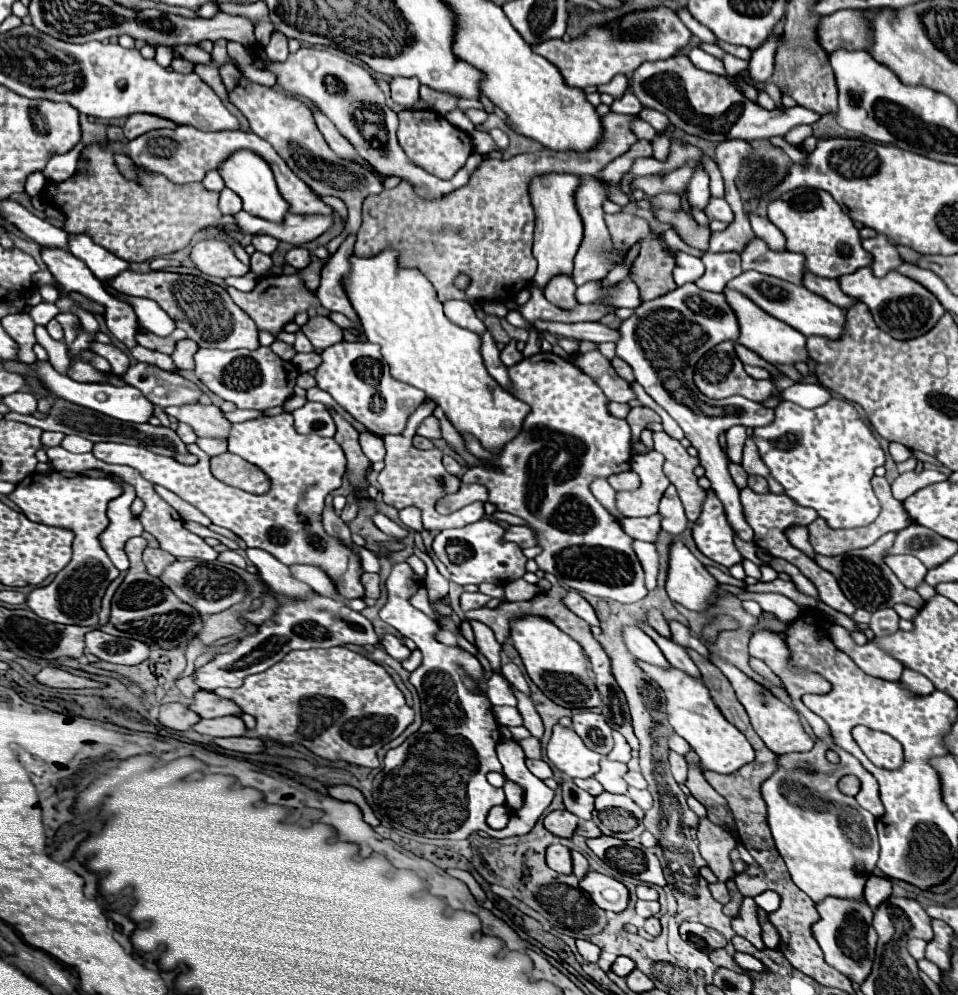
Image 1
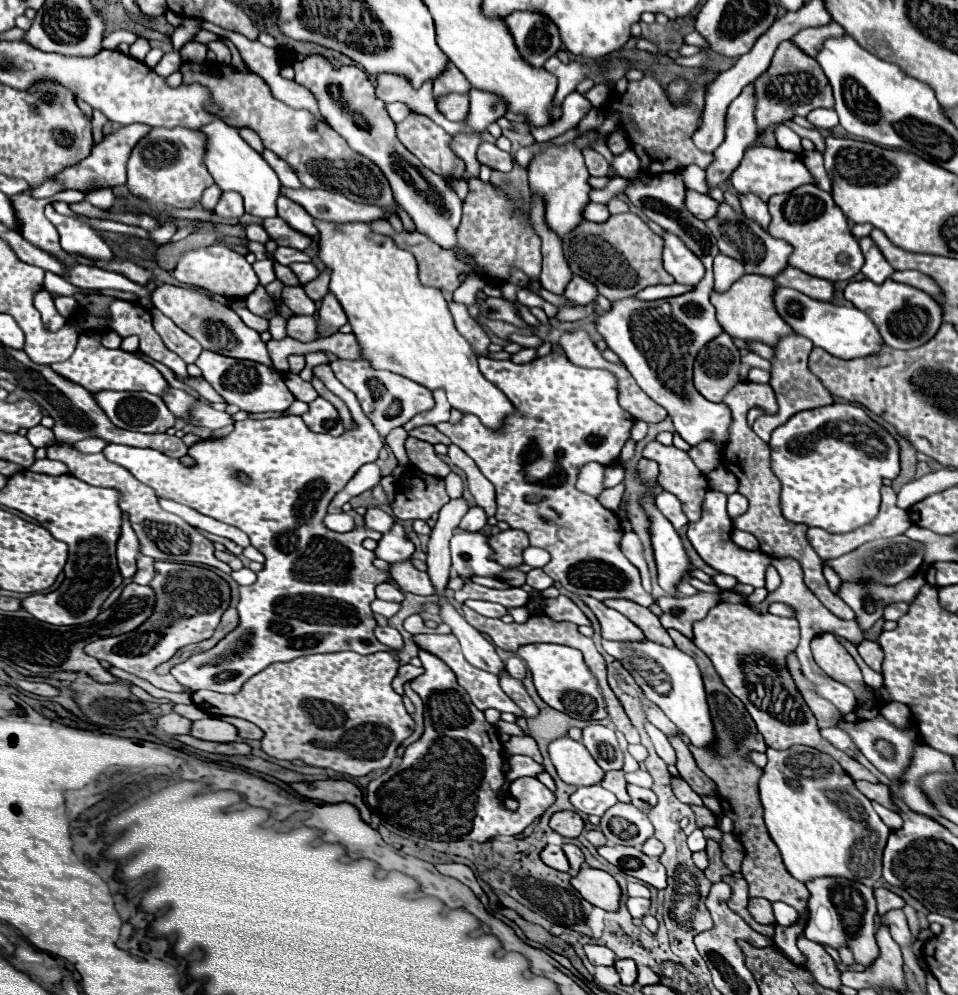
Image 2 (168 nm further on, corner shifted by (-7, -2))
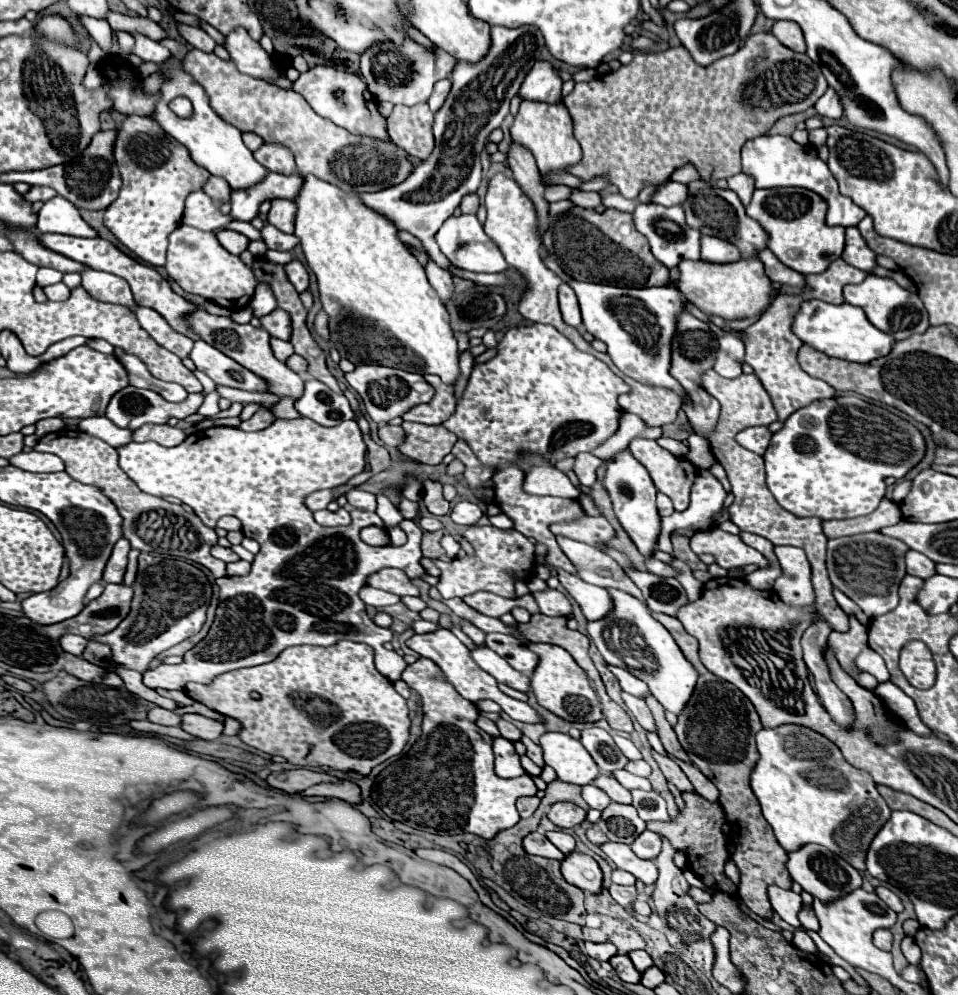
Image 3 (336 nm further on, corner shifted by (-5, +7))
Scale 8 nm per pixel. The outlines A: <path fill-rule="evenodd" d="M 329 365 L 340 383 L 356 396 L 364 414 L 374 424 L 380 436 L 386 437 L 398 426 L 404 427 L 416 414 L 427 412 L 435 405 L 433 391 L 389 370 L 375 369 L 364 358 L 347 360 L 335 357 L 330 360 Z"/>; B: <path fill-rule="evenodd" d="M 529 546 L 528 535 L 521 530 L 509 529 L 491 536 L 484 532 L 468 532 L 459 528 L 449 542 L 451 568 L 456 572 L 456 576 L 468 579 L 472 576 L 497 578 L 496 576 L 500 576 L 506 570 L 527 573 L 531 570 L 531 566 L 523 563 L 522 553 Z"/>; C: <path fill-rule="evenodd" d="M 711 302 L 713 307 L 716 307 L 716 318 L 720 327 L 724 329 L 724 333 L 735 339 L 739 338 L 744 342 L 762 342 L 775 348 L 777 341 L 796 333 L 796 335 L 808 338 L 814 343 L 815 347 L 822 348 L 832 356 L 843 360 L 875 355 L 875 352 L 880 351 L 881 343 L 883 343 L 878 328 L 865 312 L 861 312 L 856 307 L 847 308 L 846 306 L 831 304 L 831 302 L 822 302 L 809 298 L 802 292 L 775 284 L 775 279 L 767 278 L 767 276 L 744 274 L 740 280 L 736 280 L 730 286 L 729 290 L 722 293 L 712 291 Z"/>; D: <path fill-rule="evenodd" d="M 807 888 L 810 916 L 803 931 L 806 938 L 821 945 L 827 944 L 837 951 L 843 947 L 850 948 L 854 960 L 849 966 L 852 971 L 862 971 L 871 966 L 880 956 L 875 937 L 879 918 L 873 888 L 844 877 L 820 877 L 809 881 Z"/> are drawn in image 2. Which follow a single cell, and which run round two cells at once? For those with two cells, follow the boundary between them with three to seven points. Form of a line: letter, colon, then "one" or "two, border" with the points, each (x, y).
A: one
B: two, border (491, 536), (488, 542), (494, 558), (499, 563), (504, 566), (517, 566), (522, 563)
C: two, border (775, 284), (772, 293), (773, 306), (782, 319), (795, 332)
D: one

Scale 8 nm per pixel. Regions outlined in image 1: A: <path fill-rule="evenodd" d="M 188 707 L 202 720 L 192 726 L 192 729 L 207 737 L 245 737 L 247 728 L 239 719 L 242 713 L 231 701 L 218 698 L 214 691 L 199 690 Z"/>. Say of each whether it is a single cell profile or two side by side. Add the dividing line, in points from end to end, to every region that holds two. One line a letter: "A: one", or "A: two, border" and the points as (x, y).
A: two, border (237, 717), (230, 714), (202, 719)

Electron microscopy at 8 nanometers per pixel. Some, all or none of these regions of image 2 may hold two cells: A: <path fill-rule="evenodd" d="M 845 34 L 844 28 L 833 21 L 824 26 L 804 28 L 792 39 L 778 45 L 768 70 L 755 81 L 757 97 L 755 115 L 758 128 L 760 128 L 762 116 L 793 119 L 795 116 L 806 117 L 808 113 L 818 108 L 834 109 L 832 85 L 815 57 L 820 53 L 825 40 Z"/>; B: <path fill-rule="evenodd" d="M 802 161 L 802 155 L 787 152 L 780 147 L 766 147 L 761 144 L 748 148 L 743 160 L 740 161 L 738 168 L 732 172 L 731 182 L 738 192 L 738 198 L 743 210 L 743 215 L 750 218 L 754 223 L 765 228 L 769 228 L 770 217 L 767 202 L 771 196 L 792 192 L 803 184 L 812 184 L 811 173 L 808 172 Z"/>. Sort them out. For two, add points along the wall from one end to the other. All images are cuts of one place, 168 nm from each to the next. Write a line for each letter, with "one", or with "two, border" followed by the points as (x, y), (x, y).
A: two, border (791, 39), (803, 51), (814, 57)
B: two, border (738, 195), (754, 193), (766, 203)

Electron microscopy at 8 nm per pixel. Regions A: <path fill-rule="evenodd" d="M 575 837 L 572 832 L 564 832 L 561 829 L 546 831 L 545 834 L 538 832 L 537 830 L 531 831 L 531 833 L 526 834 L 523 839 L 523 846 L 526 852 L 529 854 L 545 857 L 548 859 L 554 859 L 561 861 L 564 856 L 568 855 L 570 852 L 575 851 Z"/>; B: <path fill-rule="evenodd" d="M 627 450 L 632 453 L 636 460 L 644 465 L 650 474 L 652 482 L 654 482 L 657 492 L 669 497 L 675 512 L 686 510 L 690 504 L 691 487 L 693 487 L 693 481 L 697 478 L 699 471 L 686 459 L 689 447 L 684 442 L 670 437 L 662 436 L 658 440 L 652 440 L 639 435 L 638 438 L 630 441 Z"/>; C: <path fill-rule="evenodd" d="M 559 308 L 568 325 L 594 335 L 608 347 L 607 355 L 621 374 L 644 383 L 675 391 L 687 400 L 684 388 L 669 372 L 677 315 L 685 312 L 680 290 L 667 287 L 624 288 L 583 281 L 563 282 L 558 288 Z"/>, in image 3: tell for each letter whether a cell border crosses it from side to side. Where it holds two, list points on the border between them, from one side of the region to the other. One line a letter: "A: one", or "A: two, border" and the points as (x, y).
A: two, border (544, 835), (555, 845), (565, 855)
B: two, border (657, 440), (663, 448), (676, 457), (685, 458)
C: two, border (568, 284), (577, 299), (582, 328)

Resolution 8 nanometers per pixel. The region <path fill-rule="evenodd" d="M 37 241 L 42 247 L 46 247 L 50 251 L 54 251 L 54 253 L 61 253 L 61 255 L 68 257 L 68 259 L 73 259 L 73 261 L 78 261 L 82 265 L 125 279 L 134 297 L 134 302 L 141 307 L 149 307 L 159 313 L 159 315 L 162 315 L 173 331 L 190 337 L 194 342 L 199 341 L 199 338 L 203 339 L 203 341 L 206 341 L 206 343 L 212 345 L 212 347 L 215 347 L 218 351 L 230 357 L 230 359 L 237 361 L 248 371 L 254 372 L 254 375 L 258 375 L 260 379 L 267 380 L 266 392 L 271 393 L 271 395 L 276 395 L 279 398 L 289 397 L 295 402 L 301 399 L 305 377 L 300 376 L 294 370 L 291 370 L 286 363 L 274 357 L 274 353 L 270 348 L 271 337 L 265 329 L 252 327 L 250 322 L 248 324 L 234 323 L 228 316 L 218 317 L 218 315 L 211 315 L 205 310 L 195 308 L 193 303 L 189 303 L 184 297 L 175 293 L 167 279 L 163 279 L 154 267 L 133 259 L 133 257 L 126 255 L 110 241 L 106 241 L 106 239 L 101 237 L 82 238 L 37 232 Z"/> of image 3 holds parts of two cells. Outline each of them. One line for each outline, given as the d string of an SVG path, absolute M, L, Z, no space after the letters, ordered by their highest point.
M37 232L37 241L39 241L42 247L46 247L50 251L54 251L54 253L61 253L61 255L68 257L68 259L73 259L73 261L78 261L82 265L125 279L128 282L135 303L141 307L149 307L159 313L159 315L162 315L173 331L190 337L194 342L199 341L198 333L190 330L187 323L187 318L191 312L195 311L195 306L178 293L175 293L167 279L163 279L150 264L133 259L133 257L126 255L110 243L110 241L106 241L106 239L98 236L82 238L56 233L43 234Z
M195 308L187 318L187 323L190 330L198 333L199 338L206 341L224 353L224 355L237 361L242 367L248 371L254 372L260 379L267 380L266 392L276 397L289 397L297 402L303 395L303 388L305 384L305 377L300 376L294 370L291 370L286 363L279 361L274 357L274 353L270 348L270 334L260 327L252 327L250 322L248 324L238 324L227 317L218 315L211 315L207 311L200 308Z

